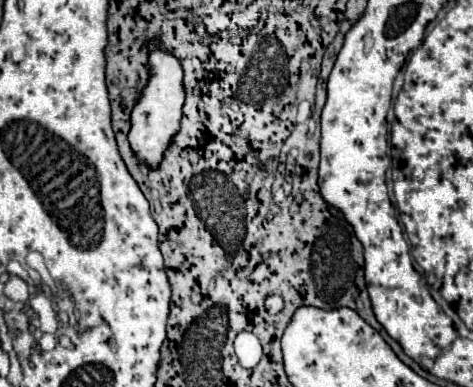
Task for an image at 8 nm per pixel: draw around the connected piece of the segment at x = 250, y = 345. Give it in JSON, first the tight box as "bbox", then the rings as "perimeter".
{"bbox":[234,333,260,369],"perimeter":[[[240,333],[234,341],[234,349],[240,359],[240,365],[246,369],[256,367],[256,363],[260,361],[260,341],[252,333]]]}

